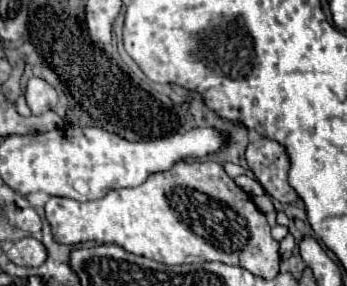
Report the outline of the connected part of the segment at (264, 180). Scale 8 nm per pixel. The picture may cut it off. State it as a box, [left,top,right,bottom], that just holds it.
[246,136,298,204]

